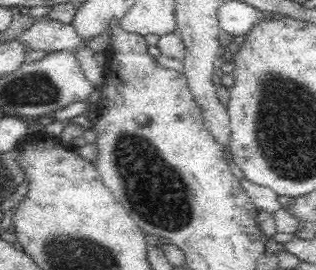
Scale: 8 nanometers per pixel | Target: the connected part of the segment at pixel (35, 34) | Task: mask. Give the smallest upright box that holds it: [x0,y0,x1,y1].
[20,17,80,53]

